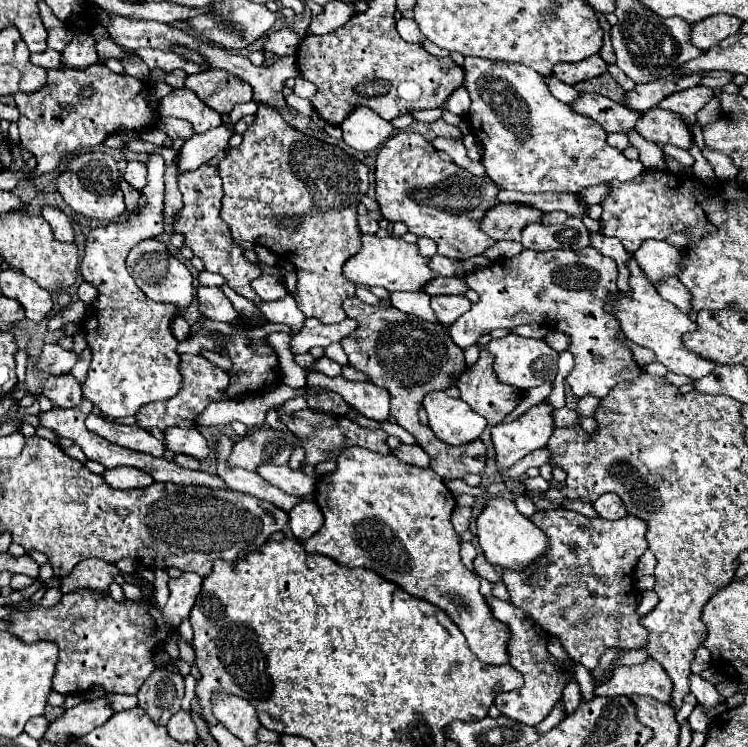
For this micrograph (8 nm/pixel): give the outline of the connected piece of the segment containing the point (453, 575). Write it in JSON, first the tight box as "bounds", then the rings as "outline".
{"bounds":[304,446,510,664],"outline":[[[354,446],[338,456],[336,472],[324,476],[316,484],[316,502],[324,514],[324,524],[312,538],[304,540],[308,554],[330,556],[346,568],[366,568],[398,584],[408,594],[444,610],[466,636],[470,650],[484,664],[508,664],[510,652],[506,650],[506,642],[510,640],[510,630],[506,630],[506,626],[502,626],[502,622],[490,614],[490,606],[486,606],[486,598],[480,594],[478,574],[470,570],[460,558],[462,540],[450,522],[456,500],[454,494],[444,486],[442,478],[434,474],[434,470],[404,464],[402,460],[394,458],[394,454],[380,456]]]}

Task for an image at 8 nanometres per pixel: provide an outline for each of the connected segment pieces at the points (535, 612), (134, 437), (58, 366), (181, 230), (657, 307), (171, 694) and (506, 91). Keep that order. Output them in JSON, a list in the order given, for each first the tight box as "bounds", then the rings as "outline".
[{"bounds":[504,508,648,670],"outline":[[[566,508],[536,512],[532,516],[532,522],[542,532],[546,532],[546,536],[550,540],[548,558],[546,558],[546,566],[544,566],[546,580],[538,580],[538,578],[528,580],[526,574],[506,570],[504,584],[510,590],[512,604],[518,606],[520,610],[524,610],[526,616],[530,616],[542,630],[560,638],[560,642],[562,642],[564,650],[570,654],[570,658],[584,664],[588,670],[598,666],[600,656],[610,646],[646,648],[648,632],[640,624],[642,616],[636,614],[638,592],[634,586],[636,562],[648,548],[648,542],[644,538],[646,522],[642,522],[636,516],[624,516],[620,520],[604,520],[604,518],[590,520],[582,514],[578,514],[574,510],[566,510]]]},{"bounds":[86,414,166,456],"outline":[[[90,414],[86,418],[86,428],[122,448],[146,452],[150,456],[164,456],[164,452],[166,452],[166,448],[160,440],[156,440],[148,430],[142,430],[138,426],[120,426],[120,424],[106,422],[100,416]]]},{"bounds":[36,344,80,376],"outline":[[[46,344],[36,366],[38,370],[54,376],[58,372],[68,372],[78,360],[80,360],[80,354],[76,354],[74,350],[66,350],[58,344]]]},{"bounds":[172,162,262,306],"outline":[[[208,162],[208,164],[202,164],[202,168],[198,168],[198,170],[180,174],[178,188],[184,196],[184,206],[182,206],[182,212],[178,212],[178,218],[174,218],[174,226],[172,226],[174,232],[184,236],[184,246],[188,246],[194,252],[194,256],[202,258],[204,268],[208,272],[216,272],[216,274],[224,276],[226,284],[236,294],[248,298],[252,304],[258,306],[262,300],[258,298],[258,294],[254,294],[254,288],[250,286],[250,282],[254,278],[258,278],[258,274],[262,274],[262,270],[260,270],[260,266],[246,260],[244,248],[238,246],[230,238],[230,230],[228,230],[226,222],[220,218],[220,202],[222,202],[224,192],[222,192],[218,168]]]},{"bounds":[608,258,722,382],"outline":[[[630,258],[628,268],[630,268],[630,288],[634,292],[632,298],[624,298],[620,294],[620,298],[608,306],[608,310],[612,310],[614,316],[618,318],[622,332],[632,342],[636,342],[636,344],[640,344],[644,348],[650,348],[656,354],[656,360],[660,364],[664,364],[670,372],[684,374],[684,376],[692,378],[694,382],[698,378],[704,378],[706,374],[712,374],[718,366],[722,366],[718,362],[698,358],[698,354],[692,354],[692,350],[686,350],[686,346],[682,346],[682,336],[686,332],[694,332],[698,324],[692,320],[692,316],[682,314],[680,310],[676,310],[674,304],[670,304],[662,296],[658,296],[656,288],[650,282],[646,282],[648,278],[642,274],[642,270],[634,262],[634,258]]]},{"bounds":[138,668,184,726],"outline":[[[158,668],[138,690],[138,706],[156,722],[166,726],[168,718],[180,710],[184,698],[184,676],[176,670]]]},{"bounds":[464,56,646,192],"outline":[[[466,56],[464,86],[472,106],[468,124],[482,142],[482,166],[504,190],[518,192],[582,192],[600,182],[630,182],[646,170],[644,164],[624,158],[608,146],[606,132],[586,114],[574,114],[568,104],[556,100],[542,74],[514,62],[490,62]]]}]

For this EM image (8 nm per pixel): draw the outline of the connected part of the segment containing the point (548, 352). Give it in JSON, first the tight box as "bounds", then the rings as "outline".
{"bounds":[484,334,558,390],"outline":[[[508,334],[506,338],[490,340],[484,346],[490,354],[496,356],[494,360],[494,370],[500,378],[500,382],[516,386],[520,390],[528,390],[534,386],[540,386],[544,382],[552,382],[558,372],[558,352],[552,350],[544,340],[534,340],[534,338],[524,338],[518,334]]]}

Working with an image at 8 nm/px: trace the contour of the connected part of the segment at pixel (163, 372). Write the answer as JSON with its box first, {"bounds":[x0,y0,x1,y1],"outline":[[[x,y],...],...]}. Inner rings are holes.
{"bounds":[80,154,182,418],"outline":[[[150,154],[148,158],[148,186],[142,190],[148,208],[140,208],[136,214],[132,214],[128,220],[110,222],[106,226],[94,228],[88,234],[86,240],[86,252],[80,262],[80,272],[86,282],[94,284],[100,292],[98,300],[88,306],[86,318],[82,320],[82,326],[86,328],[86,340],[92,348],[92,364],[88,368],[88,376],[82,382],[82,394],[88,398],[94,406],[102,410],[102,414],[110,418],[124,418],[132,416],[142,404],[156,402],[156,400],[168,400],[172,398],[178,388],[182,386],[182,376],[178,372],[178,340],[172,336],[170,322],[176,316],[176,306],[170,306],[166,302],[154,302],[150,300],[134,282],[134,278],[126,270],[126,256],[128,252],[146,238],[156,238],[162,232],[162,198],[164,198],[164,160],[158,154]]]}

